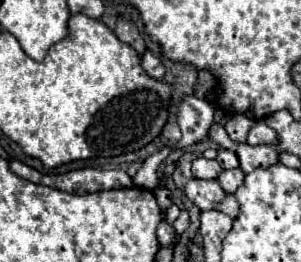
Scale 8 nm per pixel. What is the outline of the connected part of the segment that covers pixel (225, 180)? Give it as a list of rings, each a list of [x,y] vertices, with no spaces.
[[[235,168],[235,170],[223,170],[217,180],[225,192],[233,194],[243,184],[243,178],[245,178],[245,174],[241,172],[241,168]]]

